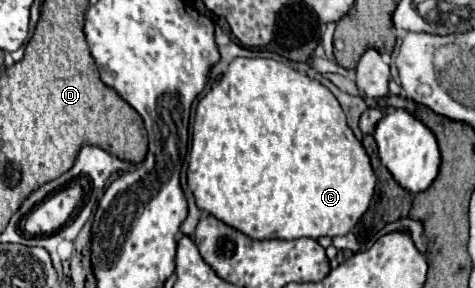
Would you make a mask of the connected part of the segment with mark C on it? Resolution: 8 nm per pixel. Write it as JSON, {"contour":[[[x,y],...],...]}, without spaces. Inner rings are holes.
{"contour":[[[236,58],[232,60],[228,72],[220,78],[218,84],[212,86],[212,90],[200,98],[196,108],[196,120],[194,120],[194,132],[192,132],[192,150],[190,150],[190,164],[188,164],[188,186],[196,198],[196,206],[200,210],[206,210],[208,214],[220,218],[224,224],[244,232],[250,238],[256,240],[296,240],[296,238],[320,238],[320,236],[342,236],[348,234],[360,216],[368,210],[370,200],[374,196],[376,176],[370,166],[370,158],[364,150],[364,146],[358,142],[350,126],[346,124],[346,116],[334,98],[334,94],[322,86],[320,82],[296,72],[294,68],[286,66],[284,62],[276,62],[270,58]]]}

